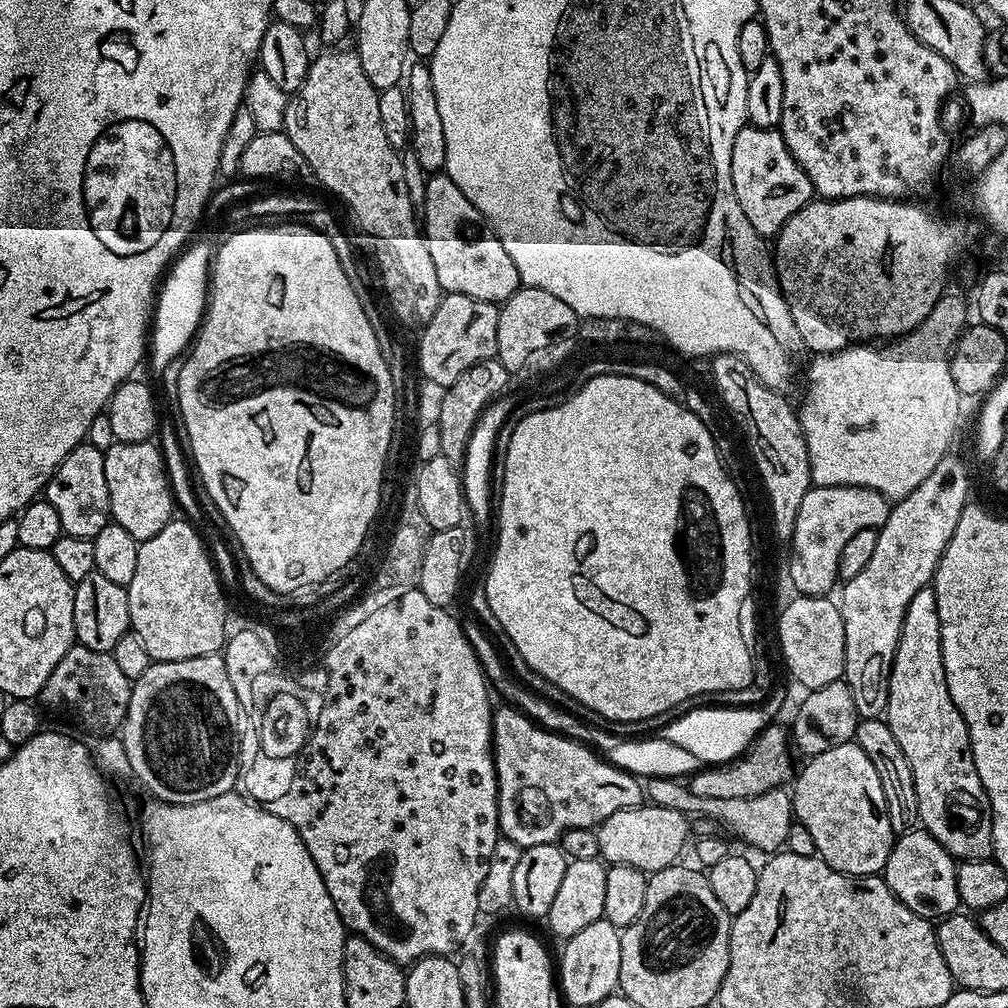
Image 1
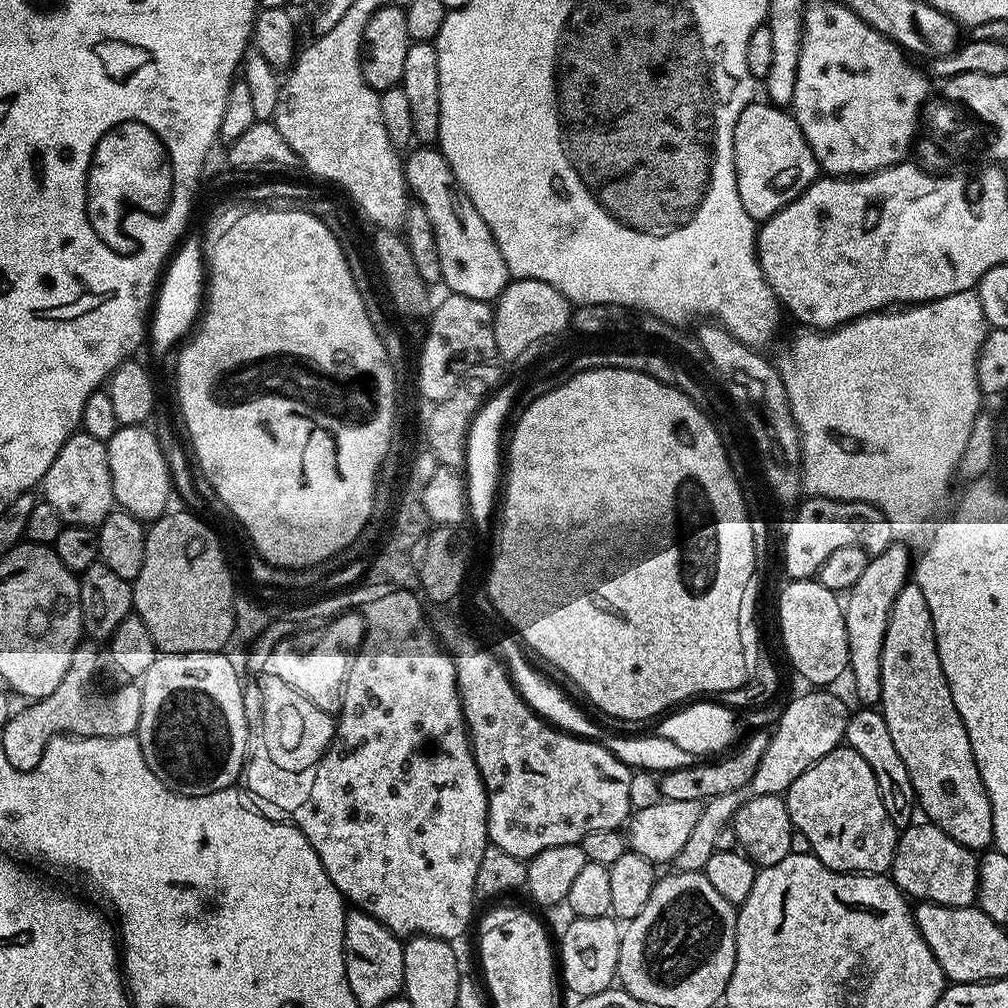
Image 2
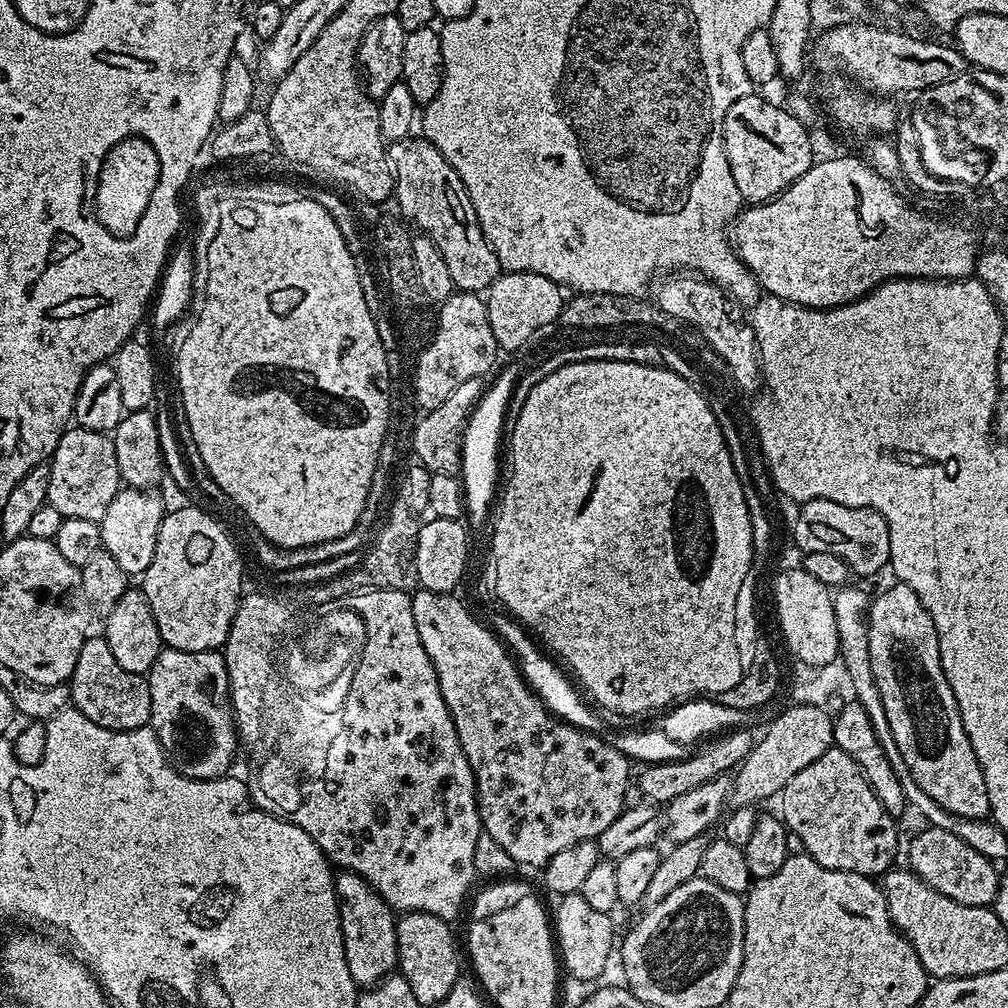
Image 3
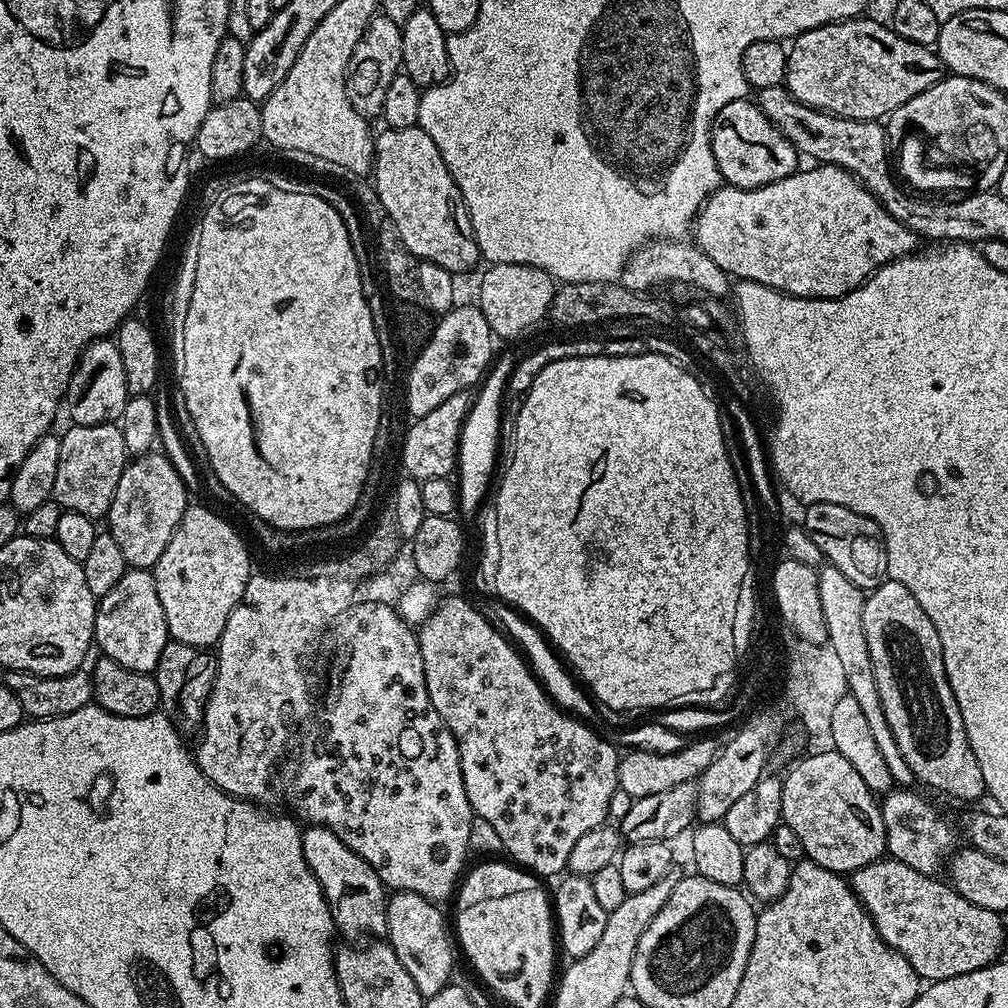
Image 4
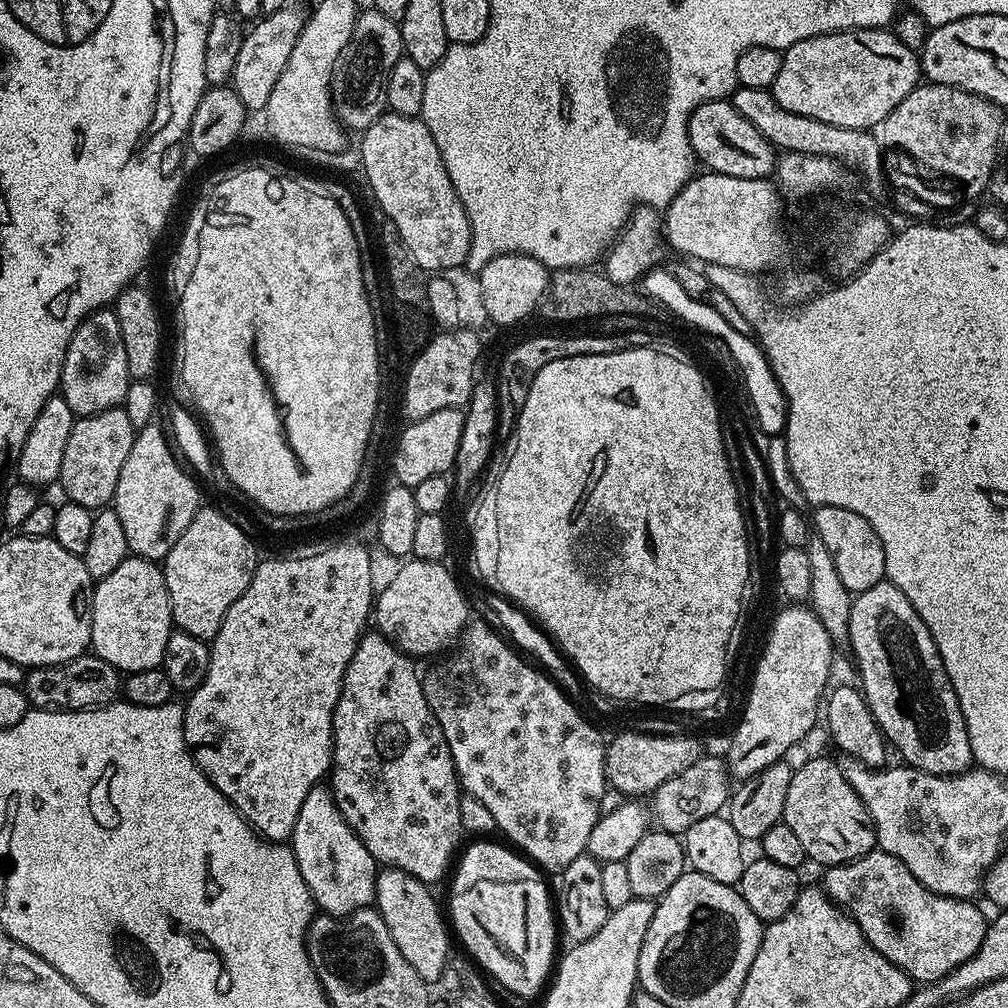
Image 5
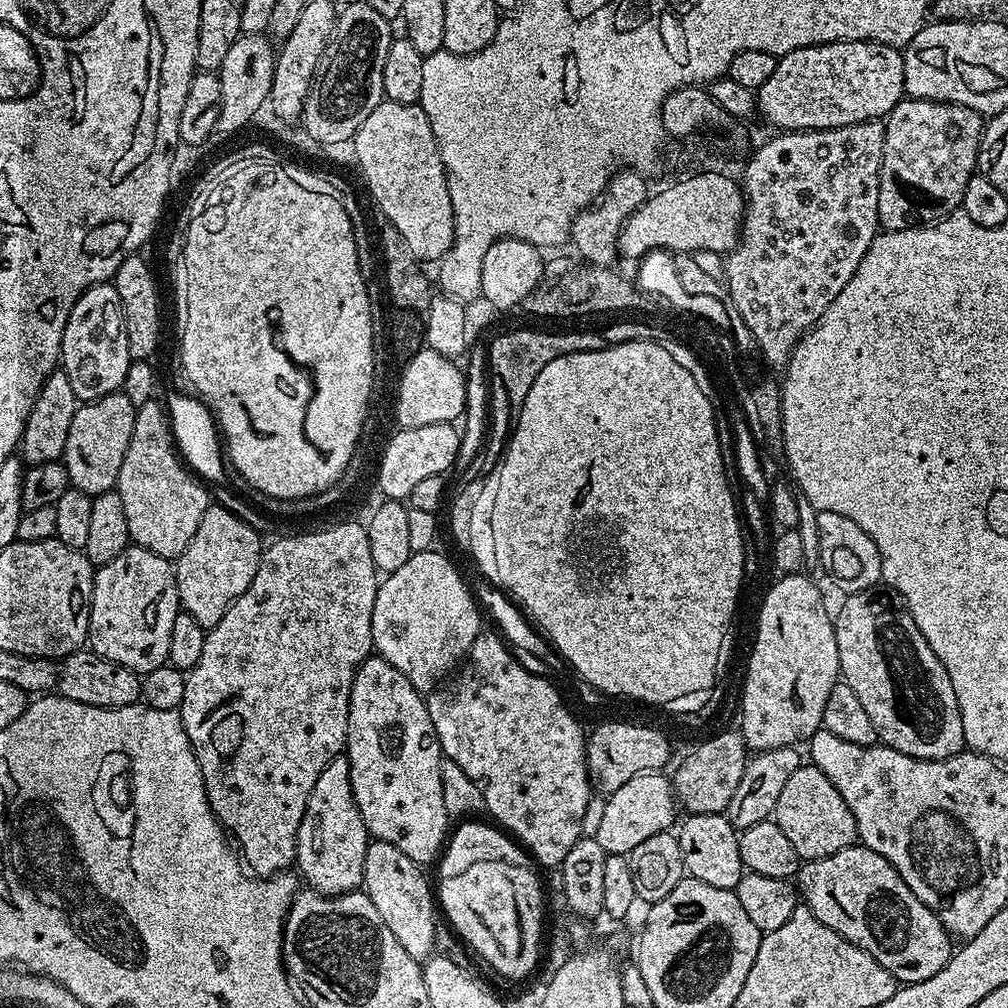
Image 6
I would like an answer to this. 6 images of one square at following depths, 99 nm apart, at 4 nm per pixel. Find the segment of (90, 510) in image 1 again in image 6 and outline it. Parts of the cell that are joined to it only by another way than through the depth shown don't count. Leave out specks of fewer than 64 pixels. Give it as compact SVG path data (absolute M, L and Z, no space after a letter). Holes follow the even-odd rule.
M123 390L89 400L77 407L74 422L70 422L70 435L66 438L66 450L62 457L71 487L91 497L115 489L122 470L122 458L126 458L126 450L130 446L130 434L134 434L136 409L137 405L126 398Z

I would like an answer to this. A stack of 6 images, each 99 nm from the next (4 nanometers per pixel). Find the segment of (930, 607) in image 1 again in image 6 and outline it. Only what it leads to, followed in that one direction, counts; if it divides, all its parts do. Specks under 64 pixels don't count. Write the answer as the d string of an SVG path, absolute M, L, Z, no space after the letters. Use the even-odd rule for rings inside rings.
M880 586L845 595L843 599L844 605L841 606L840 613L835 613L834 616L840 674L843 683L848 684L850 690L854 690L854 694L858 694L858 702L862 702L867 716L870 717L870 722L874 722L874 730L879 743L919 760L945 760L951 756L957 756L959 752L965 751L966 745L964 743L964 735L962 734L962 714L958 710L958 698L954 694L954 686L950 682L950 674L946 674L946 666L942 666L938 654L934 654L934 650L930 650L930 642L926 642L922 630L918 630L914 618L905 608L903 600L895 592L885 590Z

